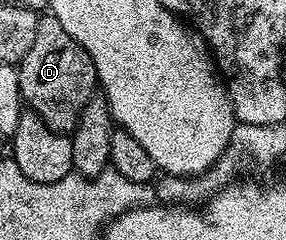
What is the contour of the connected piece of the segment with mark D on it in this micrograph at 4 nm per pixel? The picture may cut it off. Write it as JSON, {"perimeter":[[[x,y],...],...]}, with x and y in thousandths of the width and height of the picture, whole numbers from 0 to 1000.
{"perimeter":[[[182,67],[136,71],[126,158],[77,238],[63,300],[77,421],[147,513],[203,558],[241,563],[273,529],[287,454],[332,404],[350,346],[343,304],[294,200],[238,150],[210,83]]]}

